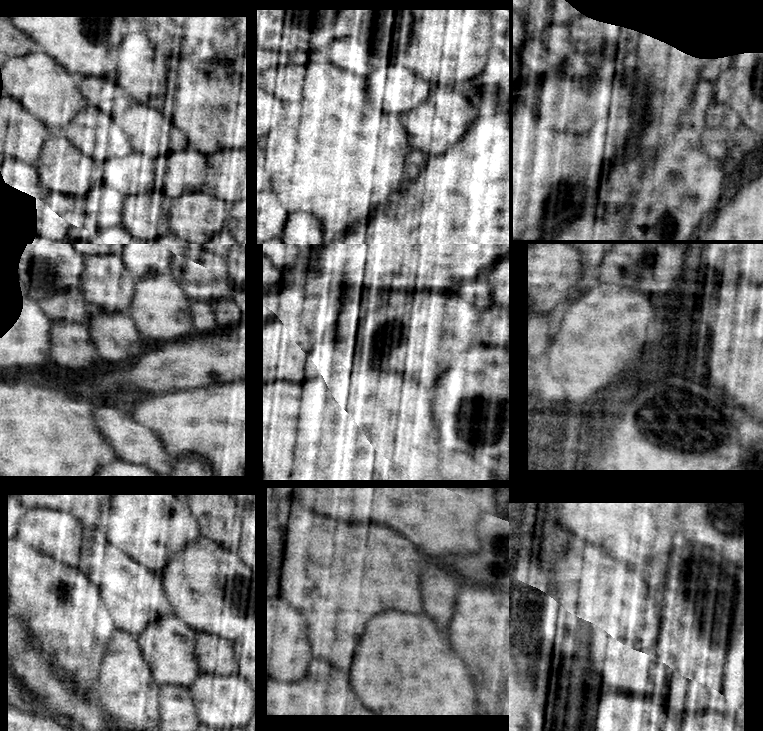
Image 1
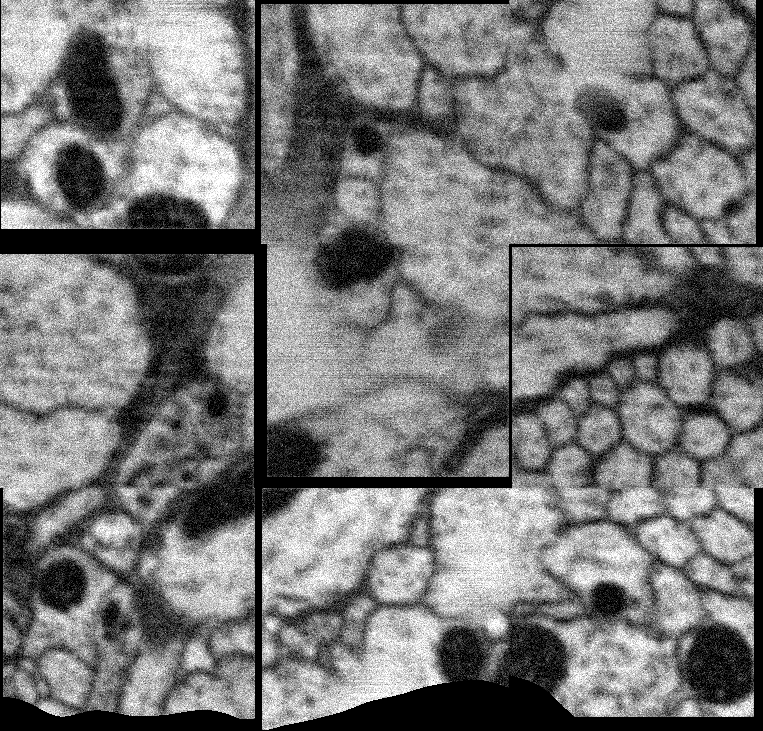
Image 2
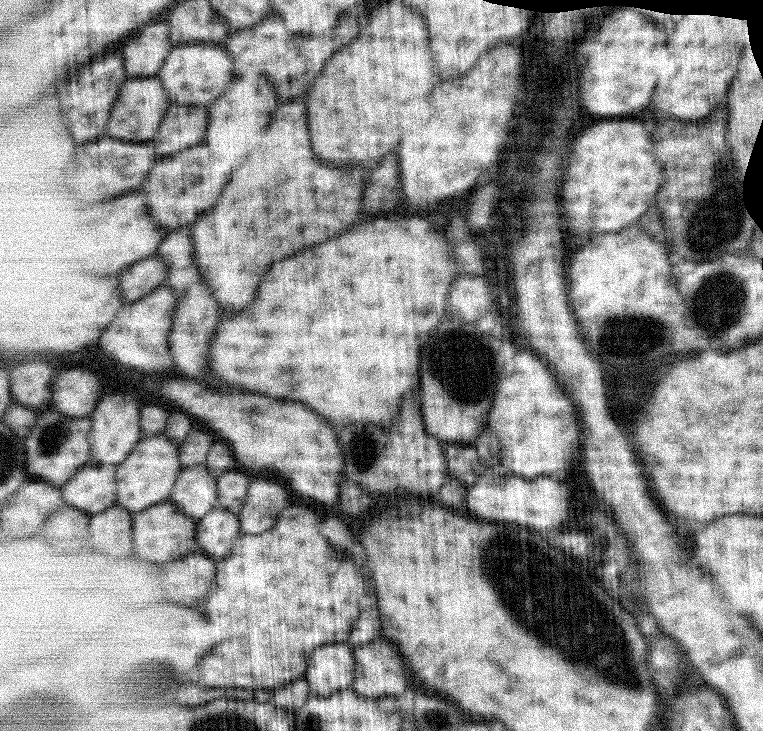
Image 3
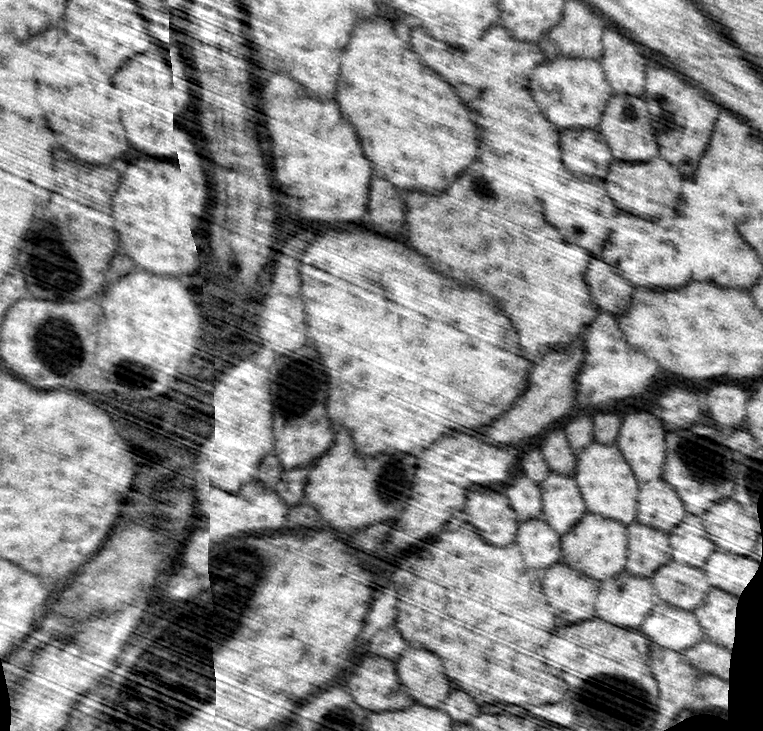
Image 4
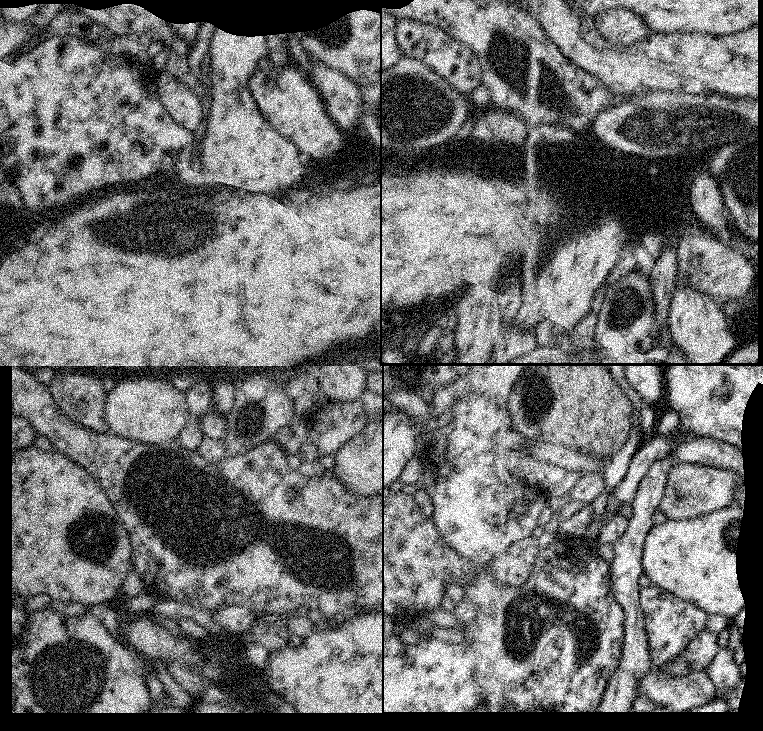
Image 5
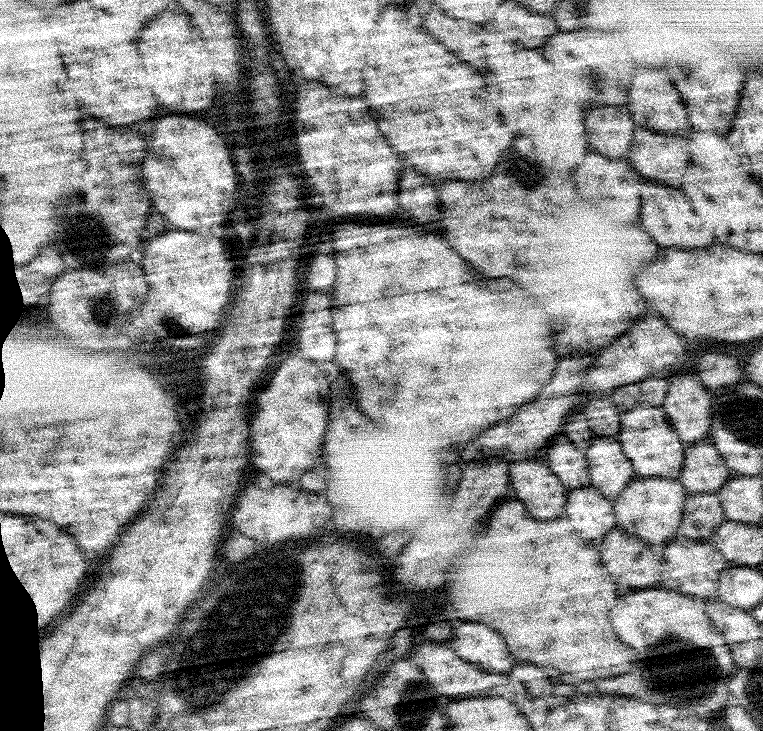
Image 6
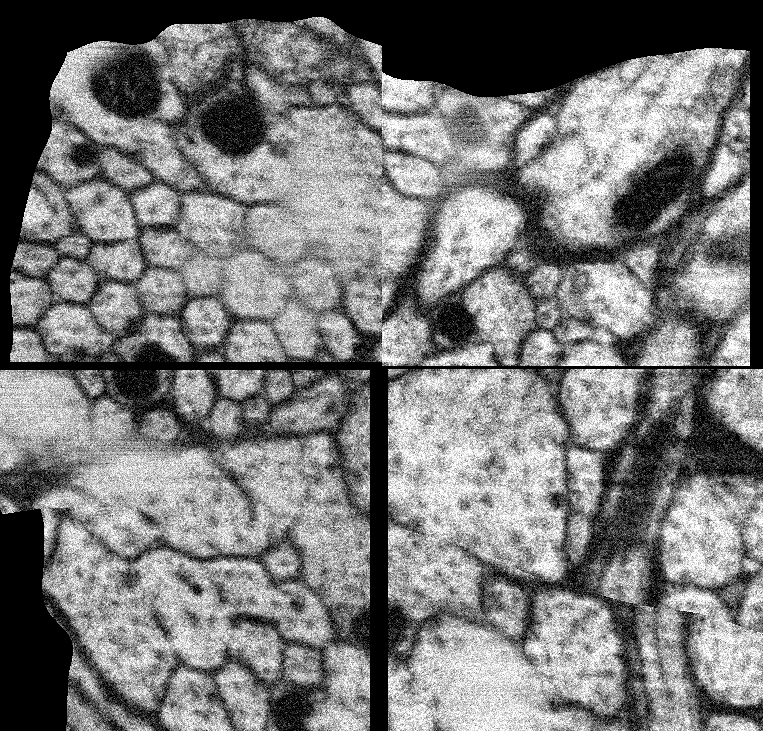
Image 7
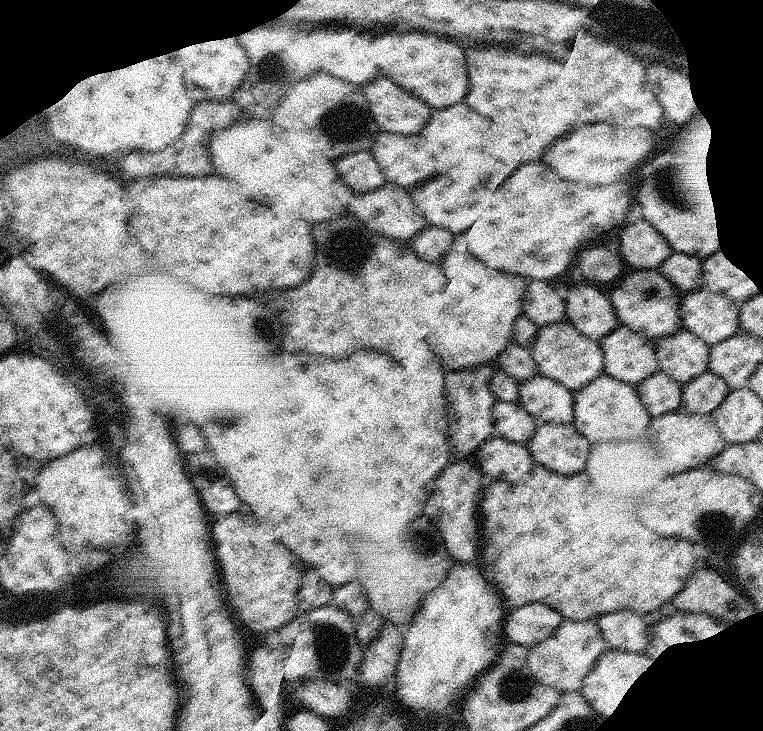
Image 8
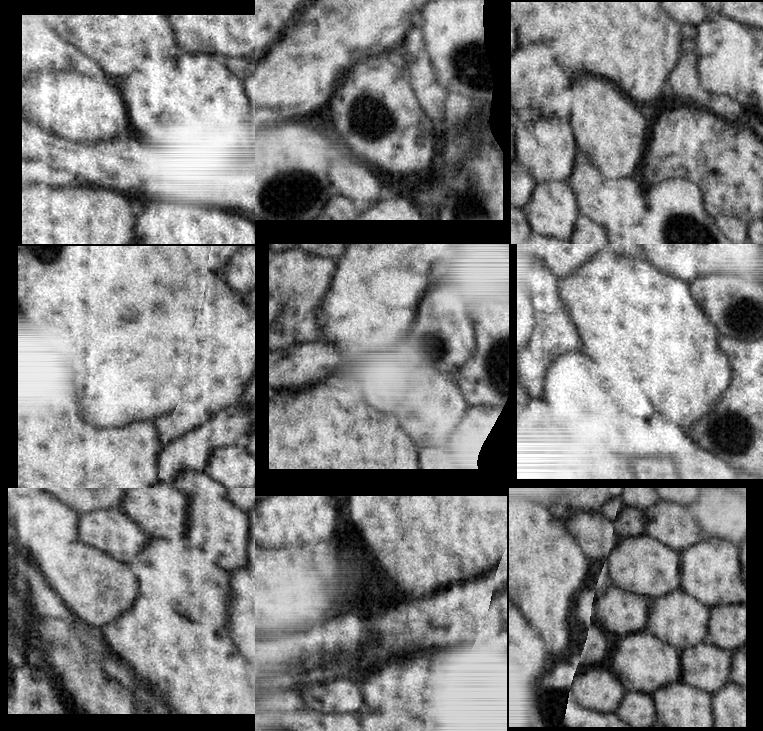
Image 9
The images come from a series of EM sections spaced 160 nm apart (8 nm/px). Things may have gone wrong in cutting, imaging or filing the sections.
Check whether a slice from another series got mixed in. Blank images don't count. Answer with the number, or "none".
5

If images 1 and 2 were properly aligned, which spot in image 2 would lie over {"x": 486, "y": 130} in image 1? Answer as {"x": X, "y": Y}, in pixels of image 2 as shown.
{"x": 357, "y": 554}

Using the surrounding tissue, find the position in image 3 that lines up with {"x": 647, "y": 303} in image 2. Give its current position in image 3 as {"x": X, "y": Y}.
{"x": 145, "y": 366}

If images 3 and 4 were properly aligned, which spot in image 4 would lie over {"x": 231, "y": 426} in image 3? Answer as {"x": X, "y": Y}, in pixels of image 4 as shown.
{"x": 536, "y": 443}

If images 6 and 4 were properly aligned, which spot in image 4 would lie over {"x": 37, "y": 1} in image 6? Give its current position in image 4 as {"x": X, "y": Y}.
{"x": 10, "y": 36}

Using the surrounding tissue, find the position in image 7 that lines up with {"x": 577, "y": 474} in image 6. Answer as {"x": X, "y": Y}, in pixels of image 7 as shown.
{"x": 320, "y": 318}

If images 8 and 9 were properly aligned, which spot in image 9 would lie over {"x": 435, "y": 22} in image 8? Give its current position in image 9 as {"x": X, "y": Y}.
{"x": 57, "y": 623}

